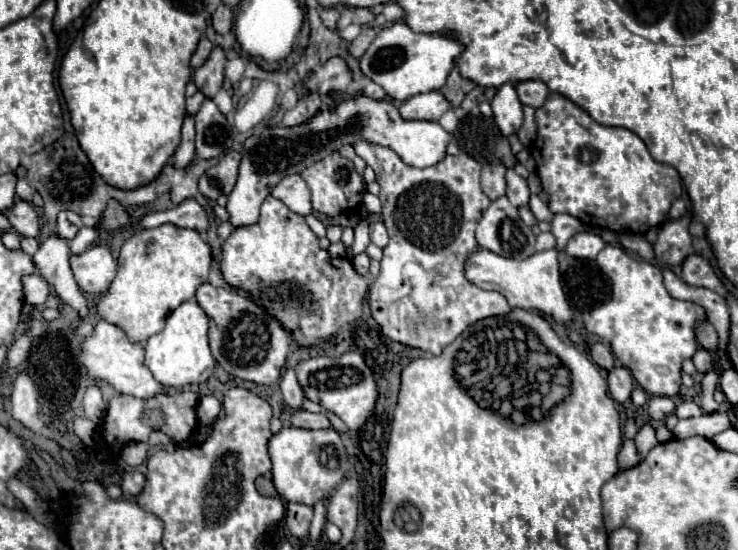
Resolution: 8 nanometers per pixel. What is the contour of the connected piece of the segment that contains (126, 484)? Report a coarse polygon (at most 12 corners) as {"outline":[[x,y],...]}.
{"outline":[[126,472],[124,496],[138,496],[144,488],[144,474]]}

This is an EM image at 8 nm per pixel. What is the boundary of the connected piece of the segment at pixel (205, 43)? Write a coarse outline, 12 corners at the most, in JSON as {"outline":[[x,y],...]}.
{"outline":[[202,36],[194,56],[192,68],[204,64],[212,42],[206,36]]}

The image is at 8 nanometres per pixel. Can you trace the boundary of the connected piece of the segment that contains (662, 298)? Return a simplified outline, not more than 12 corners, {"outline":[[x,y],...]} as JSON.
{"outline":[[608,244],[612,298],[588,332],[648,394],[676,396],[704,308]]}

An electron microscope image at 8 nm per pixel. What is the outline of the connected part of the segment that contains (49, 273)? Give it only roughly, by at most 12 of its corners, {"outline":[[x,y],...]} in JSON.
{"outline":[[48,236],[32,258],[80,318],[88,300],[70,270],[68,242]]}

